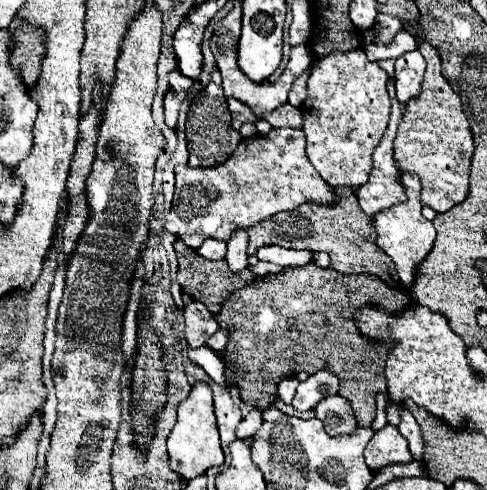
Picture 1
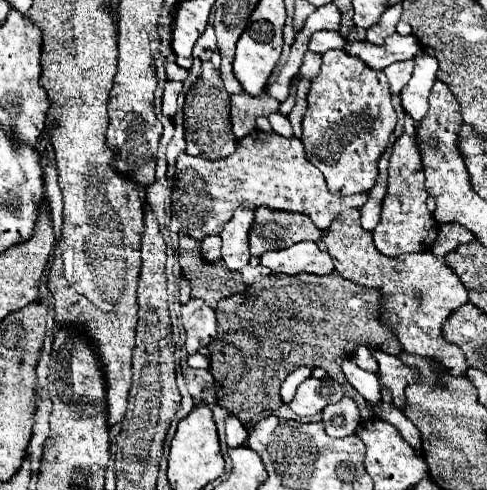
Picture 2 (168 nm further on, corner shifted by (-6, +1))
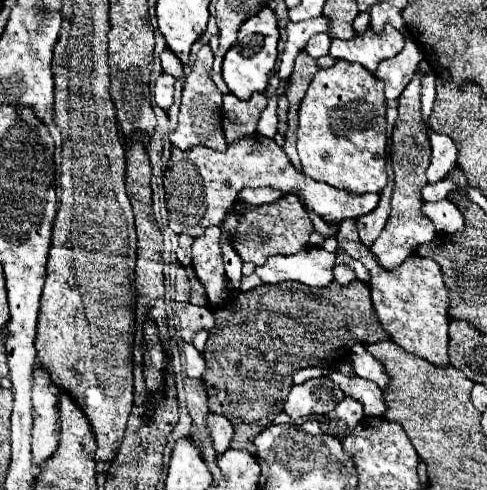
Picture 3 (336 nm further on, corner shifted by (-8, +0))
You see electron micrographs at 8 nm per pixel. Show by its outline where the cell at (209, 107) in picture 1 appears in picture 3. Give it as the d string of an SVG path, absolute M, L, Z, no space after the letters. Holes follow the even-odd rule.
M204 44L198 50L198 58L192 66L192 72L184 80L182 106L180 106L180 112L178 112L178 126L176 126L174 132L168 134L170 142L180 150L188 150L192 146L208 146L208 148L214 148L218 152L224 152L228 148L228 144L224 140L224 134L222 134L222 124L220 124L222 94L214 86L210 70L212 70L212 48L208 44Z

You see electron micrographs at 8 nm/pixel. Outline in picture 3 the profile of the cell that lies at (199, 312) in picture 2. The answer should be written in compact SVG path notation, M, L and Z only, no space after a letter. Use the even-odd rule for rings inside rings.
M176 302L174 314L180 318L180 336L186 342L192 342L192 336L198 330L210 330L214 326L214 316L208 308L194 306L190 302Z

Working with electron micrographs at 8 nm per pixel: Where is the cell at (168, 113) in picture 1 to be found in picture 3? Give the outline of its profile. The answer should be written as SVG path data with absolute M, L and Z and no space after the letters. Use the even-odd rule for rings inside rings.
M160 74L158 80L156 80L154 98L156 98L156 104L162 110L168 110L172 106L172 100L174 100L174 82L176 82L176 78L172 78L168 74Z

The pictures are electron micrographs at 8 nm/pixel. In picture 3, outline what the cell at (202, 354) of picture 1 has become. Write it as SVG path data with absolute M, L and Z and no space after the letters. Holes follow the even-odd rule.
M188 342L182 344L182 354L184 354L184 360L186 360L186 364L184 364L186 376L188 378L200 378L204 374L204 370L206 370L202 354Z

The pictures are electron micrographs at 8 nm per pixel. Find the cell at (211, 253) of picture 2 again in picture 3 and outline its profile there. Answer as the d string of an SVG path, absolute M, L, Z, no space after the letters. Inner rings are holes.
M212 226L204 230L200 238L194 238L192 244L192 266L198 280L204 284L210 310L220 310L220 306L228 306L228 302L234 300L224 280L220 234L220 226Z

